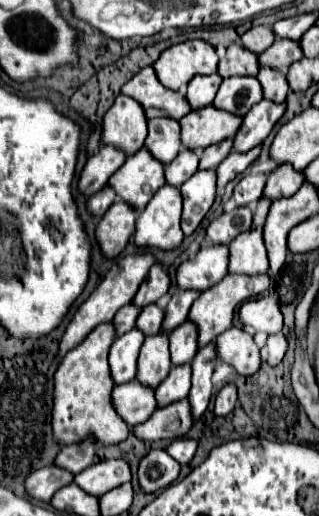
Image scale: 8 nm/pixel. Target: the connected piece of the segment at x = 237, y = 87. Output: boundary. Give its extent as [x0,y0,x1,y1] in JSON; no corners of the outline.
[214,76,262,114]

